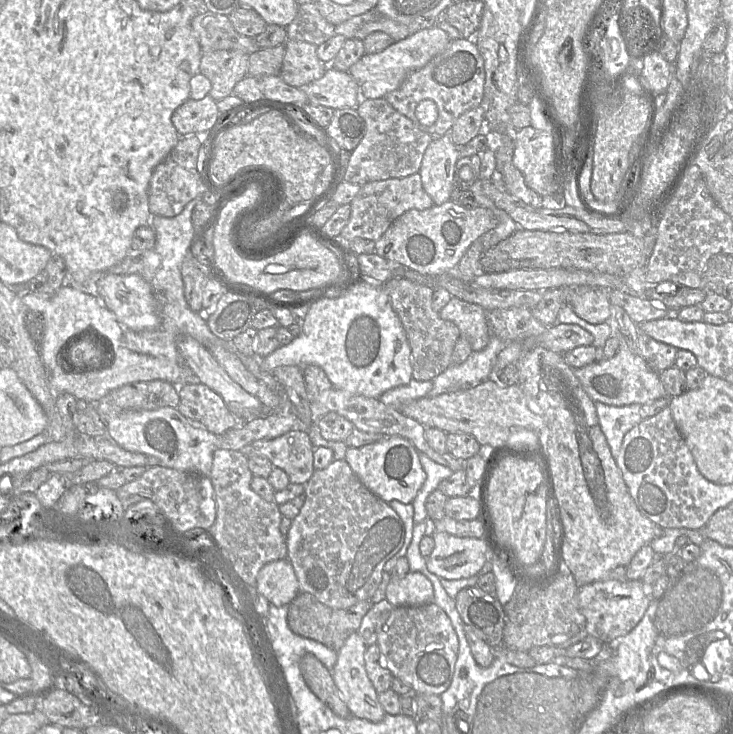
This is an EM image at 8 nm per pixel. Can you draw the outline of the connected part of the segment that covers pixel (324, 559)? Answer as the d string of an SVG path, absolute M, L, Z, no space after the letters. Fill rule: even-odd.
M344 459L334 460L326 468L315 470L311 478L305 483L304 494L305 502L298 515L292 519L292 524L286 535L287 559L289 559L293 565L300 591L314 595L321 603L334 609L346 609L358 602L370 600L381 583L385 563L393 557L403 545L405 526L402 519L387 502L374 495L361 483Z

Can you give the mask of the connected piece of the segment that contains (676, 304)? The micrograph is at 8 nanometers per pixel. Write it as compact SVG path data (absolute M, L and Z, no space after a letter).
M672 281L647 284L643 297L649 301L659 301L669 313L677 313L683 307L701 305L707 292L699 288L689 288Z

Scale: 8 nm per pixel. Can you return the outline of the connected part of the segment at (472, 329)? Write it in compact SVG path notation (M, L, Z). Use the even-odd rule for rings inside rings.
M455 296L441 309L440 317L453 322L470 342L473 352L484 349L490 339L486 310Z

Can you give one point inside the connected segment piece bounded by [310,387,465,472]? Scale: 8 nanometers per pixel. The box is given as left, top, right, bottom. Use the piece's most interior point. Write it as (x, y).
(368, 414)

